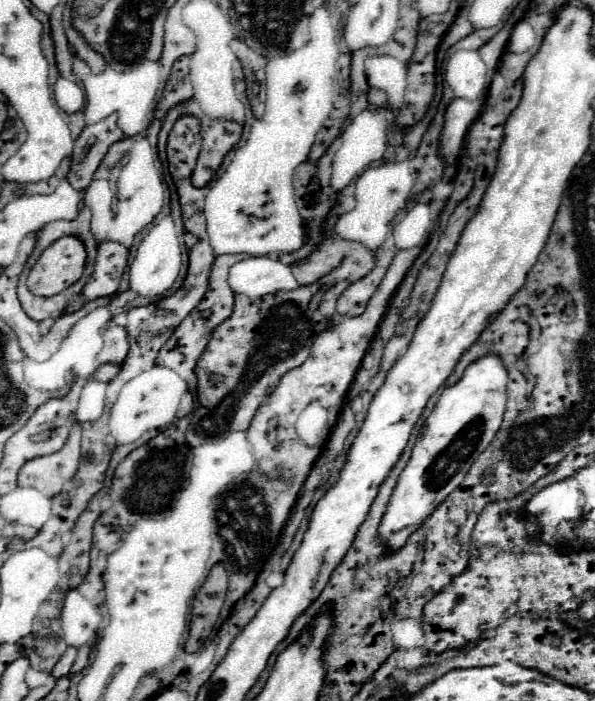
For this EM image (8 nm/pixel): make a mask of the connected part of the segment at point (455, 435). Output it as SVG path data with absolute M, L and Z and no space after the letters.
M486 355L472 363L456 385L442 391L414 443L412 457L400 473L384 519L380 521L380 539L386 539L384 545L388 551L400 551L400 547L404 547L412 531L418 531L420 523L424 523L442 499L462 483L474 459L492 443L504 415L506 383L508 373L500 359L496 355Z

